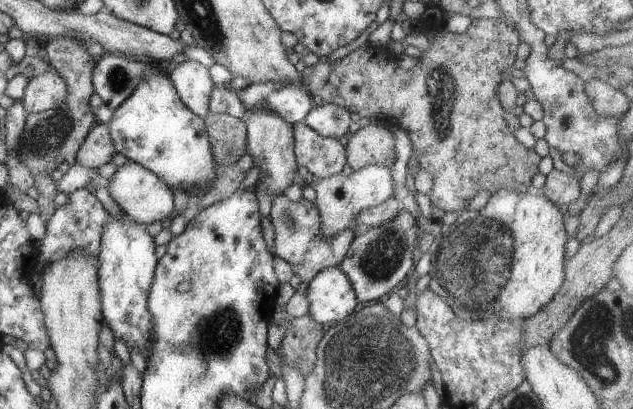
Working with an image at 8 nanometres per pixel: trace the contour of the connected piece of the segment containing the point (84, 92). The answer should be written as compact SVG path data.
M59 36L49 39L47 46L43 48L42 57L63 78L68 94L63 108L38 114L29 113L27 116L23 140L19 142L19 154L21 160L27 164L32 177L43 172L51 174L63 162L75 165L79 148L94 124L98 122L95 110L89 104L94 93L92 74L96 60L87 52L87 46L75 38Z

